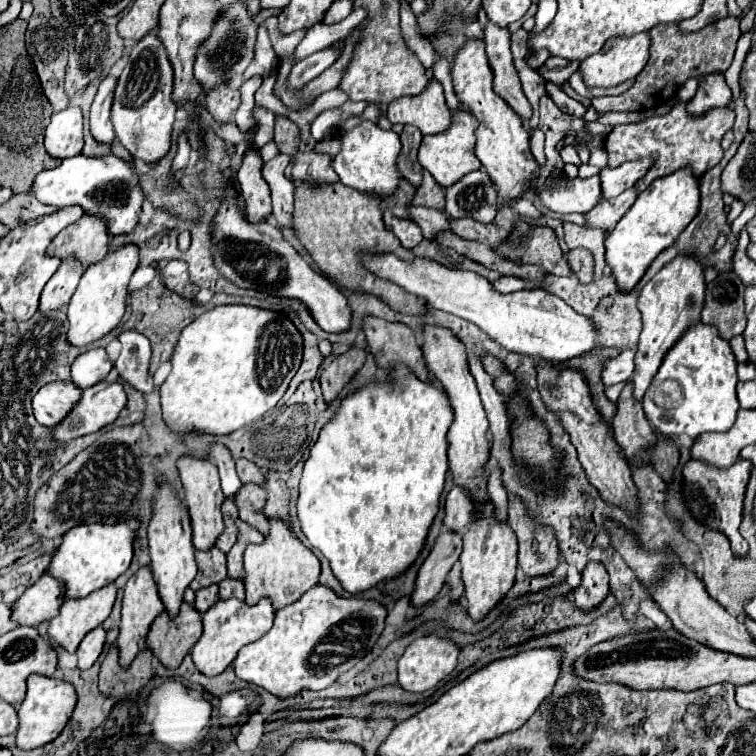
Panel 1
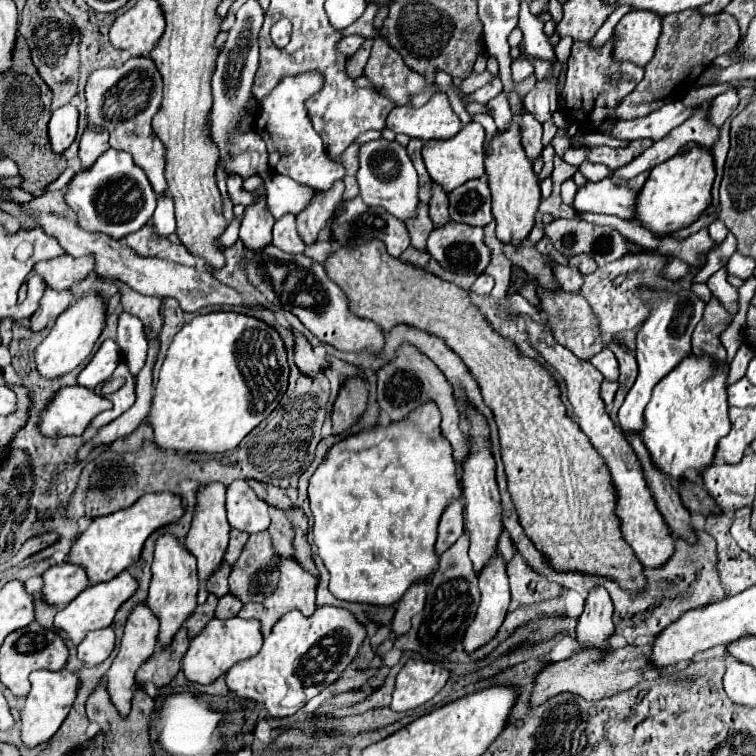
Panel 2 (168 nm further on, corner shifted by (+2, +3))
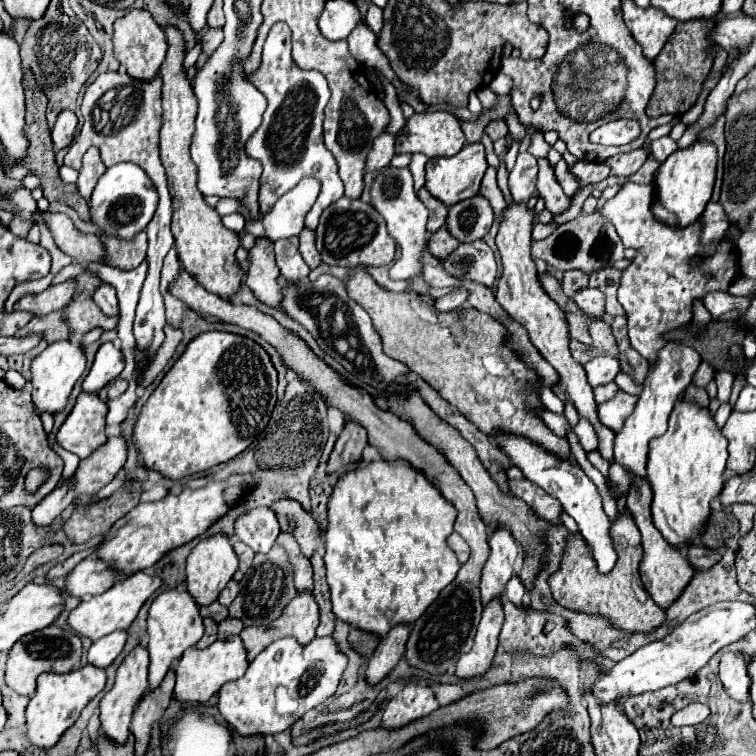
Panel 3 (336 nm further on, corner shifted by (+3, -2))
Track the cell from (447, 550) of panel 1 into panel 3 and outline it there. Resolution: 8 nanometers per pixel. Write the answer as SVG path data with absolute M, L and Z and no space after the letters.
M396 624L392 626L392 630L380 640L378 648L374 650L368 670L366 670L366 680L370 684L378 684L400 660L400 656L404 654L406 642L410 636L410 624Z

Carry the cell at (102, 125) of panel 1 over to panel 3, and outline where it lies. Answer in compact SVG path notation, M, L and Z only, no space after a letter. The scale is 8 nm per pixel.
M92 146L92 148L84 154L84 158L82 158L80 176L78 176L78 182L76 182L76 186L78 186L78 190L80 190L80 196L82 196L84 200L90 198L90 194L92 194L92 190L94 190L100 174L104 174L104 170L106 170L106 166L104 166L104 162L102 162L102 158L100 158L100 148Z

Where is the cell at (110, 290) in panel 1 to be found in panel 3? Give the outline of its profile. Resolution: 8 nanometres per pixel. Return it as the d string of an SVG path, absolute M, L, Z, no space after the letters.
M58 340L46 346L46 350L42 354L38 354L32 360L30 372L32 372L32 402L36 406L36 414L40 412L58 412L66 406L66 398L72 392L72 386L76 384L76 380L82 376L86 368L86 354L80 342L76 340Z

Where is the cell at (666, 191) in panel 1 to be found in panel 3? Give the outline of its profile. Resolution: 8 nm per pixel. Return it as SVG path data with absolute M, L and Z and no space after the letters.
M700 140L696 146L688 146L684 150L672 152L658 168L654 186L656 186L656 198L652 204L652 212L656 220L668 224L668 226L678 226L686 228L688 224L696 222L710 196L712 196L712 186L714 186L714 176L716 176L716 146Z

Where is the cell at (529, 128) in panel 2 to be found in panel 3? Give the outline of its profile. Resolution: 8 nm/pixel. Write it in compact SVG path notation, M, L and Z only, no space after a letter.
M538 158L538 180L536 180L536 186L538 186L538 192L540 196L544 198L546 202L546 208L552 212L552 214L560 214L568 208L570 204L570 198L564 194L562 186L558 184L556 176L554 176L554 168L550 166L550 162L546 158Z

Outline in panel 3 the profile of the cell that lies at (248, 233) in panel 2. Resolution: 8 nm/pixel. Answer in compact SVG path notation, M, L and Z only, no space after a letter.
M256 238L254 248L248 250L248 274L246 284L252 288L256 298L264 304L278 306L280 304L280 270L274 262L272 242L268 238Z

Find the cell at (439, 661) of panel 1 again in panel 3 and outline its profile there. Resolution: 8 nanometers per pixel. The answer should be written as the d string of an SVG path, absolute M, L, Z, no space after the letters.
M408 682L404 688L386 704L384 710L384 728L394 730L410 720L420 716L428 716L438 708L438 700L430 686L422 686L420 682Z

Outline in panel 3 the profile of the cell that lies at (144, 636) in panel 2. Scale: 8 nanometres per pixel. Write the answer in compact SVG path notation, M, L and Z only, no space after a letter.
M138 644L134 650L124 658L124 662L116 670L116 680L110 692L106 692L100 700L100 734L114 742L126 742L130 734L130 718L136 702L142 698L142 694L148 690L148 666L150 666L150 656L148 648Z

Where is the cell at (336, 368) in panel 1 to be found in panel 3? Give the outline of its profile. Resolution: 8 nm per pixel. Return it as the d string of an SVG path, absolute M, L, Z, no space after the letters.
M346 422L336 444L334 450L330 454L330 462L328 462L328 472L340 470L350 462L356 462L362 456L364 446L368 444L368 436L366 436L366 428L360 426L358 422Z

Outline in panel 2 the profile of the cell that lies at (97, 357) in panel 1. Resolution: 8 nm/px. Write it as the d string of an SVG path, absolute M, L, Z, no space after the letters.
M107 339L99 347L99 351L93 355L89 365L79 373L77 381L83 387L95 389L95 385L99 385L101 381L107 381L113 375L119 363L121 363L121 349L113 339Z

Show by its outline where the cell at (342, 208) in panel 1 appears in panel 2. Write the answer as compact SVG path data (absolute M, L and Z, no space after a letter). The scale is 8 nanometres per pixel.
M383 241L337 249L337 253L325 261L325 271L329 279L337 281L337 285L345 291L353 313L361 319L377 323L385 333L403 323L419 331L427 331L429 335L437 335L467 365L473 379L477 381L477 387L481 389L485 405L493 411L499 429L501 459L505 463L509 493L517 507L519 521L533 545L545 553L545 561L557 571L577 571L609 577L627 593L645 591L647 579L643 575L643 565L637 561L631 545L621 535L621 519L615 511L617 489L609 477L609 469L605 469L605 461L601 461L601 455L593 449L585 433L581 433L579 425L567 417L557 379L535 359L521 355L511 339L497 333L487 323L485 315L471 303L467 291L423 269L389 257Z

